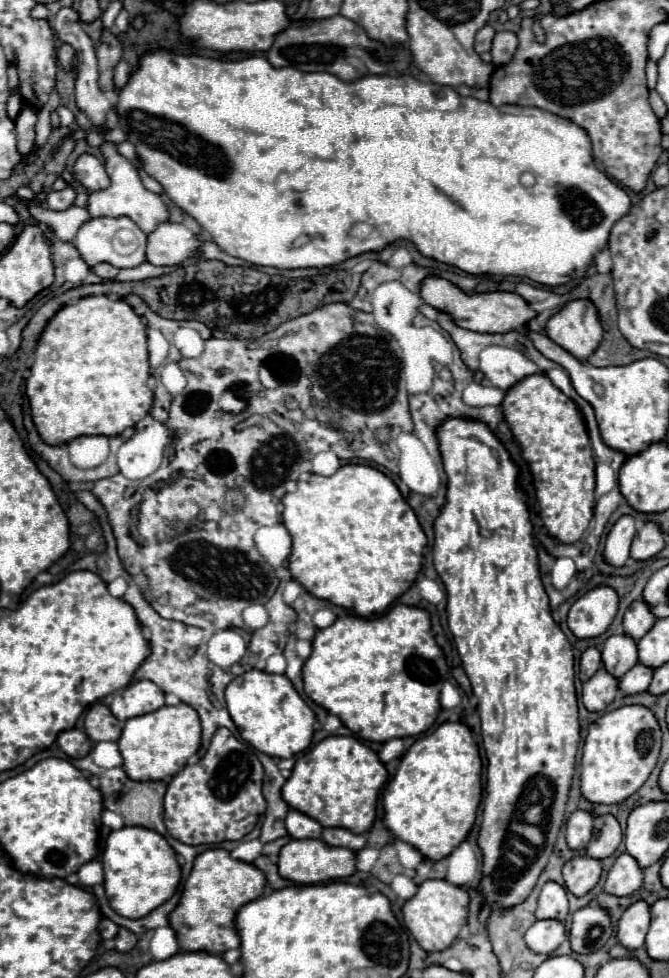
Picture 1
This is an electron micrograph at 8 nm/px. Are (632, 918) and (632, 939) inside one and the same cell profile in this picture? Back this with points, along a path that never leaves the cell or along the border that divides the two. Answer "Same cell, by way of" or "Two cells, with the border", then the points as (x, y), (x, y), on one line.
Same cell, by way of (631, 929)

